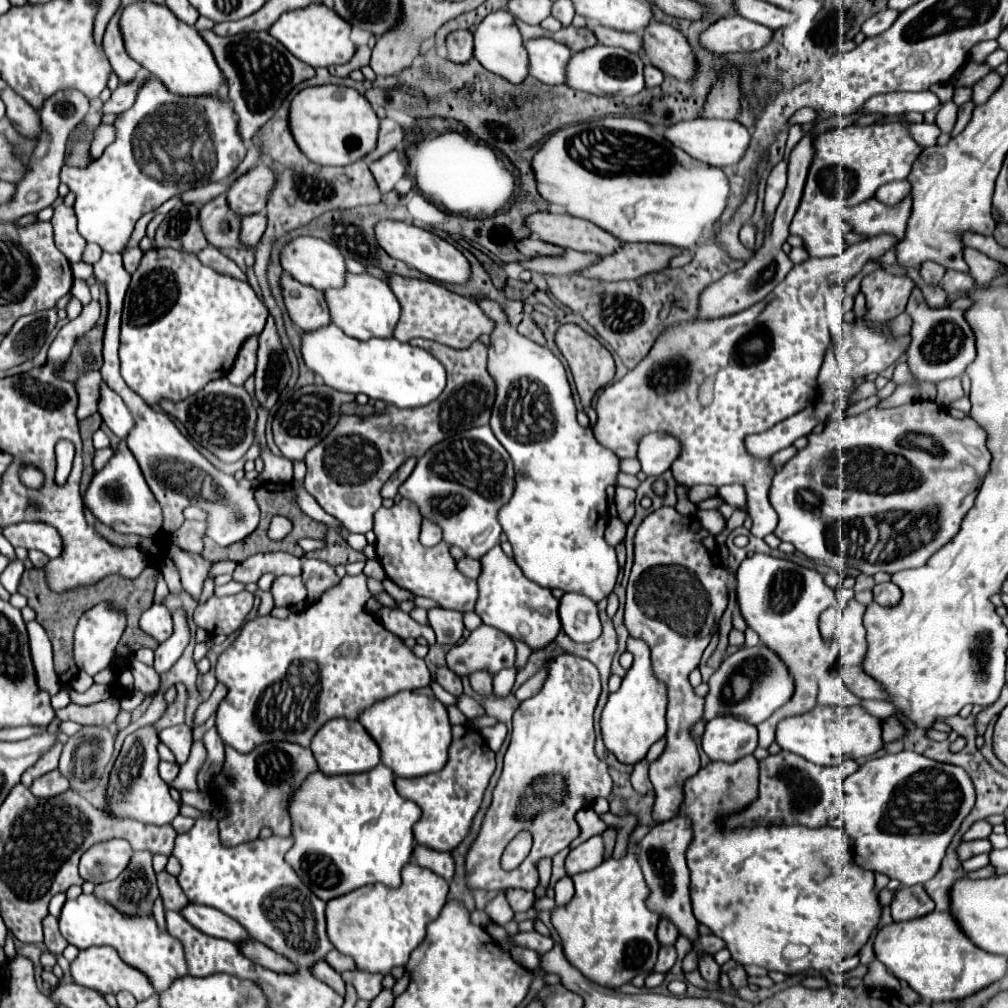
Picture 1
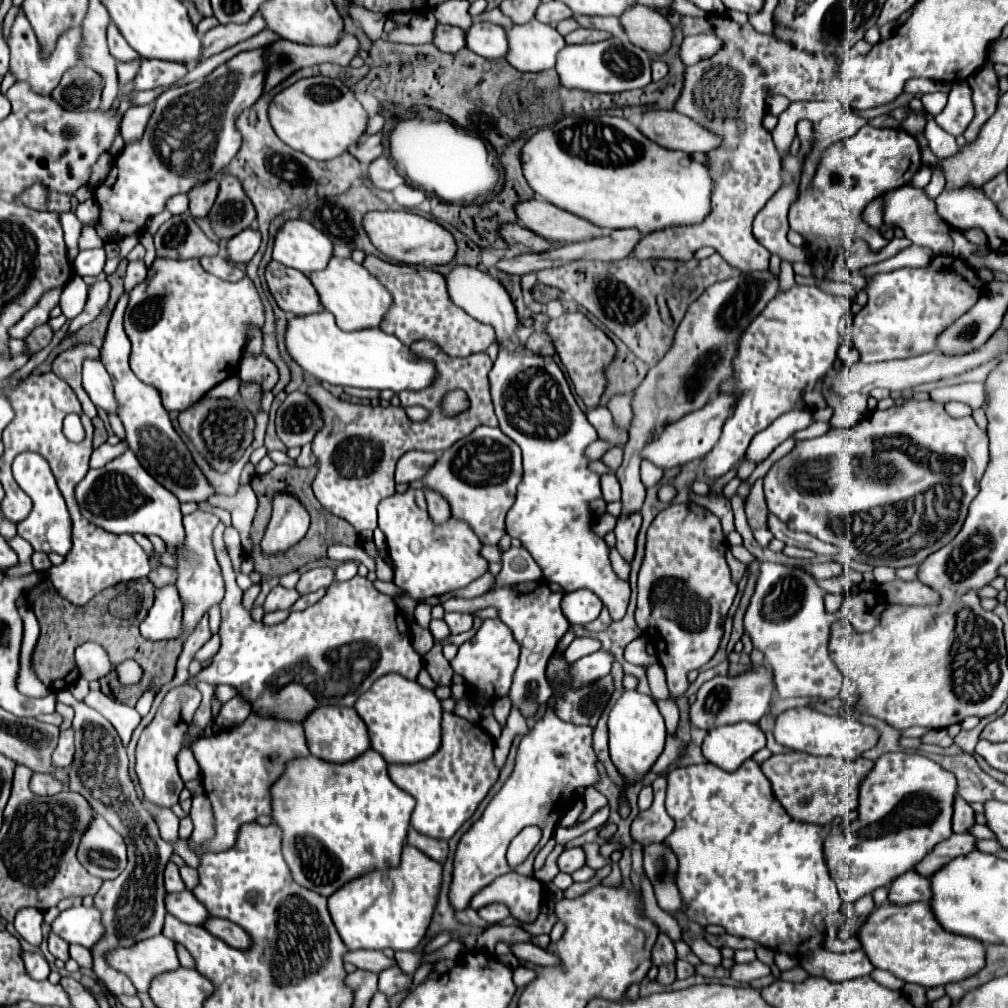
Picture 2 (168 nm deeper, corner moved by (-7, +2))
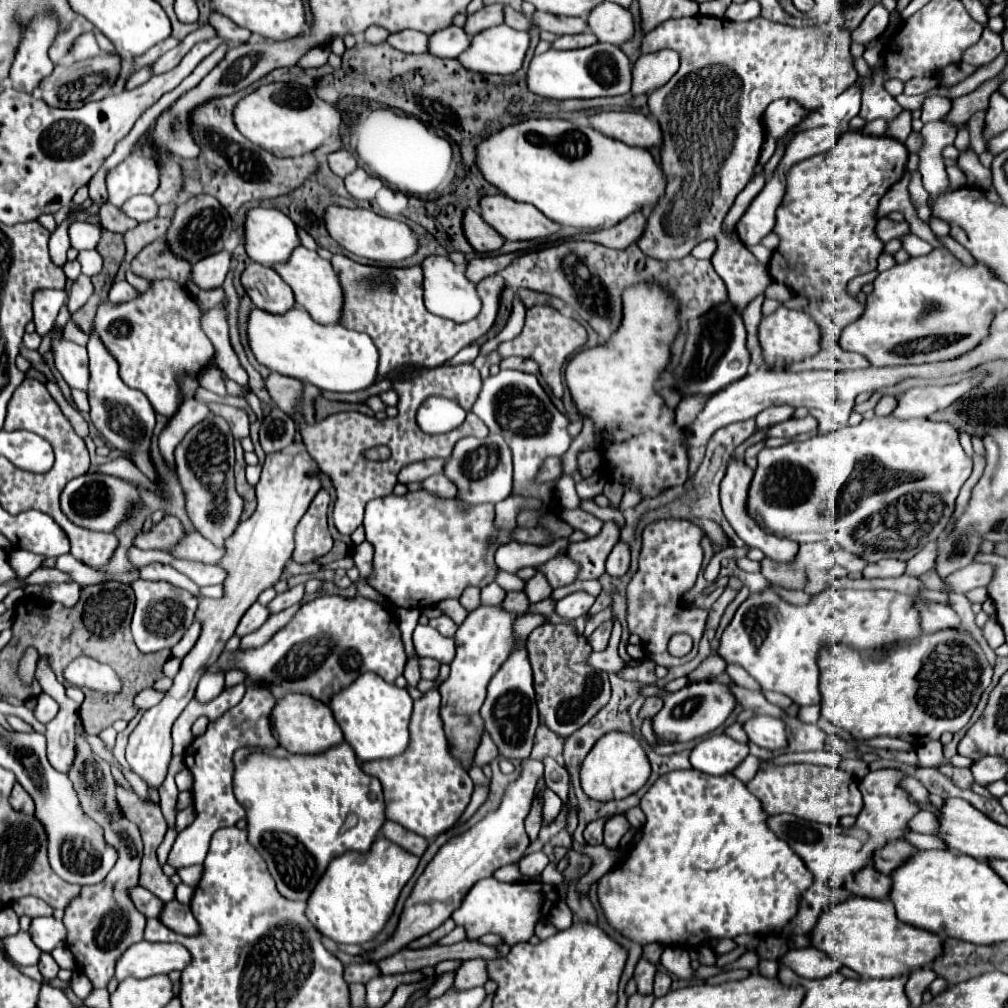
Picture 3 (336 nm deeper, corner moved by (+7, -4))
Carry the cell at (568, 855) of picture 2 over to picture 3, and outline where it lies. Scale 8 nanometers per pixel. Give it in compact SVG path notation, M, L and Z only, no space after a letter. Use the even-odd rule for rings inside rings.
M532 852L532 854L526 854L522 856L522 860L516 862L520 874L524 876L540 876L542 870L548 866L548 856L544 852Z

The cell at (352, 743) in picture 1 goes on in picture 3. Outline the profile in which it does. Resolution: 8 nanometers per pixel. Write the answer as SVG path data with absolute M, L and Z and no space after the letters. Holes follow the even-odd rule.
M302 694L282 696L282 700L276 700L270 720L272 720L274 738L278 740L278 744L294 754L316 754L344 740L342 730L332 716L332 710L320 700L314 700L312 696L302 696Z

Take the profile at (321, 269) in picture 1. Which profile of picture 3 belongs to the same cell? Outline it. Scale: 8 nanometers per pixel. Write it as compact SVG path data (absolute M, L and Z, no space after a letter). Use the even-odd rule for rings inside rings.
M250 208L244 220L244 246L250 260L270 266L286 262L300 240L286 214L274 208Z

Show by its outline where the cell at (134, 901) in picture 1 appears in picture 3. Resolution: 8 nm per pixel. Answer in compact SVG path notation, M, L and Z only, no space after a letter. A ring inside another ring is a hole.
M76 736L78 756L74 762L72 772L68 774L74 782L74 790L78 792L82 810L92 818L98 820L104 828L106 842L118 850L118 862L110 870L110 874L94 886L82 886L78 898L74 898L64 910L64 924L68 930L66 948L74 954L76 966L90 978L94 988L106 988L108 980L114 976L114 966L122 952L132 944L140 942L144 936L146 916L142 916L132 900L128 898L130 886L138 886L138 870L142 860L142 840L138 836L136 824L126 820L116 804L116 786L110 772L110 764L92 754L86 740Z

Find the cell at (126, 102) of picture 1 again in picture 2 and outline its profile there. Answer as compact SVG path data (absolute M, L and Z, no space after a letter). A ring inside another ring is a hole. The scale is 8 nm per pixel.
M142 60L136 78L132 80L134 90L154 90L154 88L170 88L186 76L188 68L176 62L164 60Z

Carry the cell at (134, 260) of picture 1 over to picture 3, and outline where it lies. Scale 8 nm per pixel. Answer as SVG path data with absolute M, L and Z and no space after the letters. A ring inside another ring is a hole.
M116 282L110 290L110 302L118 304L118 302L126 302L126 300L132 300L132 298L138 298L138 290L132 288L128 282Z

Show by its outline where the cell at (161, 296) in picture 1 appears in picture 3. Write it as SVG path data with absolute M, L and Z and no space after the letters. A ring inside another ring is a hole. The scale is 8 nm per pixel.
M156 280L152 282L150 290L140 294L136 300L122 302L122 304L104 302L98 308L98 314L94 318L94 330L90 334L96 334L102 340L102 344L106 344L106 350L114 356L114 360L120 366L120 378L124 380L124 384L144 392L152 402L154 410L170 418L174 416L178 408L178 398L180 398L180 388L176 382L178 376L180 374L196 376L214 358L214 346L200 328L202 312L204 310L198 306L196 300L192 300L192 296L188 296L184 286L174 284L172 280Z

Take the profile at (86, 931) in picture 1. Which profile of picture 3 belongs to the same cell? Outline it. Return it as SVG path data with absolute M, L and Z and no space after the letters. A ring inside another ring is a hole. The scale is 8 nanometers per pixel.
M32 918L30 922L30 936L36 942L36 946L44 952L52 952L58 946L64 946L66 942L66 928L56 918Z

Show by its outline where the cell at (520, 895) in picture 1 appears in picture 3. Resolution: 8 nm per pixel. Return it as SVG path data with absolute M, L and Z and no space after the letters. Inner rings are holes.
M494 878L478 880L468 896L464 898L462 906L452 914L456 926L466 928L468 940L478 940L484 934L496 934L502 938L504 944L514 946L518 942L528 942L534 934L534 926L548 918L552 906L558 902L558 894L554 886L544 882L516 882L504 884Z

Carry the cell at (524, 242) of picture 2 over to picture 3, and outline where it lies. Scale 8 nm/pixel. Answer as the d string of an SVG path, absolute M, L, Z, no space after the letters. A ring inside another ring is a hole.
M466 208L464 210L462 230L464 230L464 236L466 236L468 244L476 252L492 252L492 250L498 250L504 244L504 238L494 228L490 228L480 218L480 214L474 212L472 208Z

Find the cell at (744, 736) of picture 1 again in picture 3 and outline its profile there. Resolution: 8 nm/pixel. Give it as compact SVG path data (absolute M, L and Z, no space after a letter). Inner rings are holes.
M724 734L702 740L690 754L690 764L704 774L730 774L748 756L748 744L734 742Z

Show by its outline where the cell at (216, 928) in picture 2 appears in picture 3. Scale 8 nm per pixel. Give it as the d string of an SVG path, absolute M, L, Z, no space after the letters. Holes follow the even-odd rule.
M178 900L166 902L162 908L162 916L158 916L158 920L170 930L184 934L184 936L194 936L198 932L198 922L194 920L190 906L180 904Z

